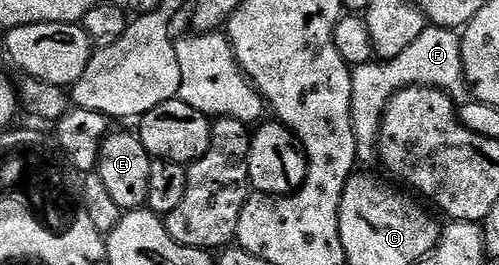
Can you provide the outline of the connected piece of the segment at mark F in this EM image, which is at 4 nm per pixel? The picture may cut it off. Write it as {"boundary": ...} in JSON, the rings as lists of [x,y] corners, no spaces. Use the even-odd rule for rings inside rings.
{"boundary":[[[427,25],[424,32],[420,32],[420,37],[408,47],[405,52],[400,52],[400,56],[382,60],[371,60],[365,62],[363,66],[353,67],[352,70],[352,124],[356,132],[358,141],[358,156],[364,163],[375,161],[376,147],[378,144],[378,131],[382,128],[382,114],[386,111],[386,103],[389,102],[393,94],[398,90],[403,90],[409,86],[431,86],[434,90],[443,90],[449,94],[455,104],[471,101],[472,91],[466,82],[464,74],[464,60],[462,59],[462,36],[457,29],[448,26]]]}

